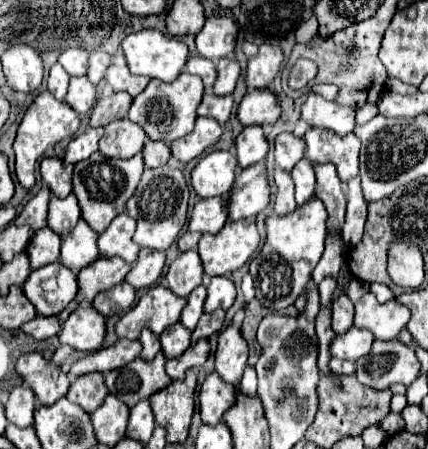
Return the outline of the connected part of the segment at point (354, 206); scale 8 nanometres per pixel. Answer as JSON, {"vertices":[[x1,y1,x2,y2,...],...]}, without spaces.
{"vertices":[[359,177,347,181,347,217,345,217,341,235,343,235,345,245,349,245,349,247,353,247,355,243,361,241,363,225,367,219,367,203,363,199,359,181,361,181]]}

